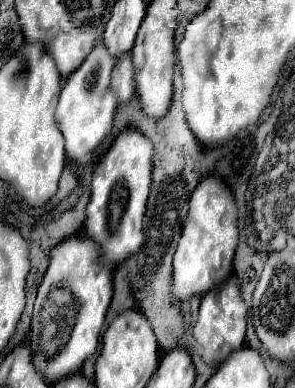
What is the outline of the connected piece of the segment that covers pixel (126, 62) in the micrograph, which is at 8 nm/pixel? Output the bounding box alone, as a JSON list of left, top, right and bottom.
[112,55,134,103]

